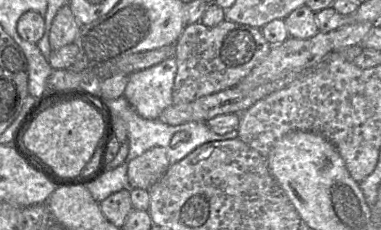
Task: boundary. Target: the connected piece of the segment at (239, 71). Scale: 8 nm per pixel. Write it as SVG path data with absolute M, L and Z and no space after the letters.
M226 19L214 27L200 22L187 24L174 43L177 73L172 88L173 104L192 102L236 86L266 58L271 47L261 29L249 25Z

